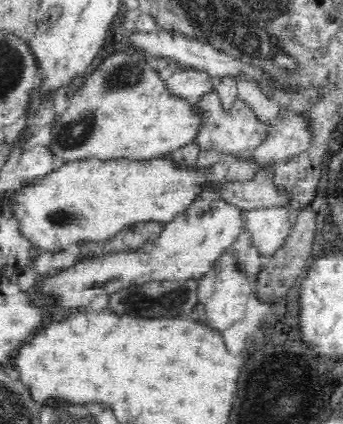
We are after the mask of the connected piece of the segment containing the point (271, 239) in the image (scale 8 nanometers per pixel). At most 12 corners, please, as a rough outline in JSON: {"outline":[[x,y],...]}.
{"outline":[[289,207],[244,210],[260,256],[286,245],[295,223]]}

